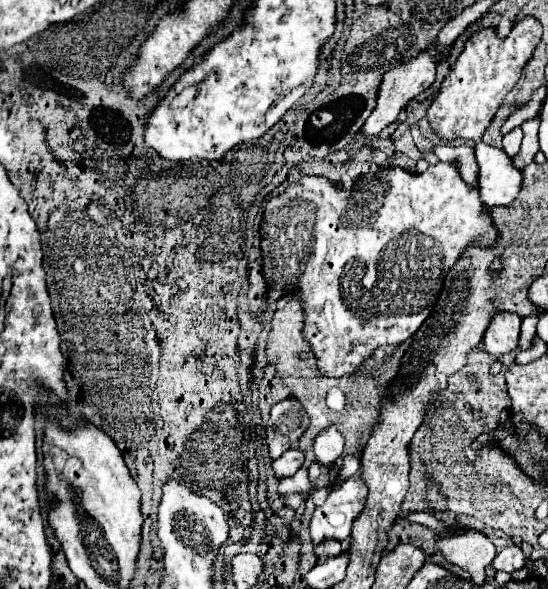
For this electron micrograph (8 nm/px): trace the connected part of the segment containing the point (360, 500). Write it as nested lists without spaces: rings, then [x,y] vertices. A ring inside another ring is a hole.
[[[355,475],[333,489],[327,501],[315,509],[311,519],[311,541],[319,545],[327,539],[345,541],[351,533],[351,523],[365,505],[365,483]]]

